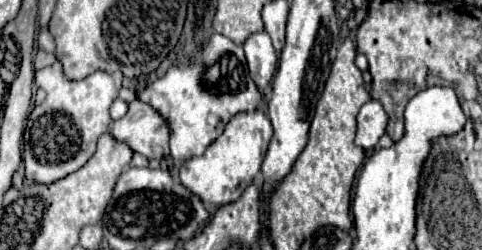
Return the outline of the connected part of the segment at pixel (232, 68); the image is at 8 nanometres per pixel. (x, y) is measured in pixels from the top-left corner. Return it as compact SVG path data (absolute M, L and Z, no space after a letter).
M212 33L202 51L190 55L182 65L172 65L164 77L146 85L138 97L166 119L170 127L170 157L174 161L202 155L236 113L254 111L262 101L248 75L244 49L220 33Z

